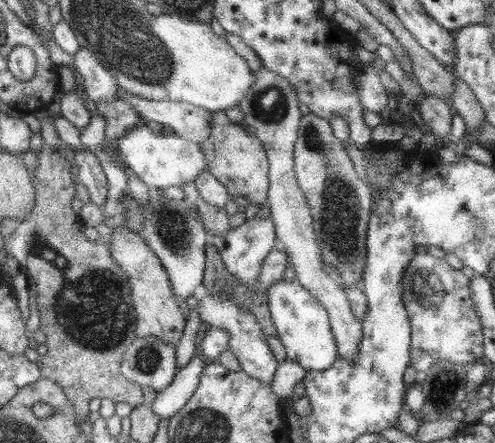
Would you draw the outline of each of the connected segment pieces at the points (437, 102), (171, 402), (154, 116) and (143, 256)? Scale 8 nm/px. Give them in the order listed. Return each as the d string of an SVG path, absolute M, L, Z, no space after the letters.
M426 96L419 103L420 116L426 125L432 129L434 136L450 137L454 111L442 99Z
M197 346L191 361L177 372L174 383L157 391L157 397L152 404L156 414L162 416L163 419L171 419L178 413L182 413L184 407L192 400L195 390L199 387L199 381L203 377L203 370L207 363L198 352Z
M120 87L118 100L125 100L144 118L172 127L175 134L201 144L209 136L209 112L188 102L150 100Z
M128 224L115 228L109 245L116 262L126 270L132 284L134 302L138 308L137 334L147 340L180 342L186 332L187 316L180 308L180 300L172 284L171 275L158 254L151 249L143 234L132 230Z

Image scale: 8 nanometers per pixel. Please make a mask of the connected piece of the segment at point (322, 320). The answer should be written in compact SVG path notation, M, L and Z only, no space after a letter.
M282 278L280 282L276 282L274 286L270 286L266 291L267 303L271 312L271 320L276 326L278 338L286 348L286 358L297 362L302 368L311 371L325 371L330 368L338 360L338 349L336 348L336 339L331 329L327 310L310 295L308 290L304 288L296 280L288 282Z

